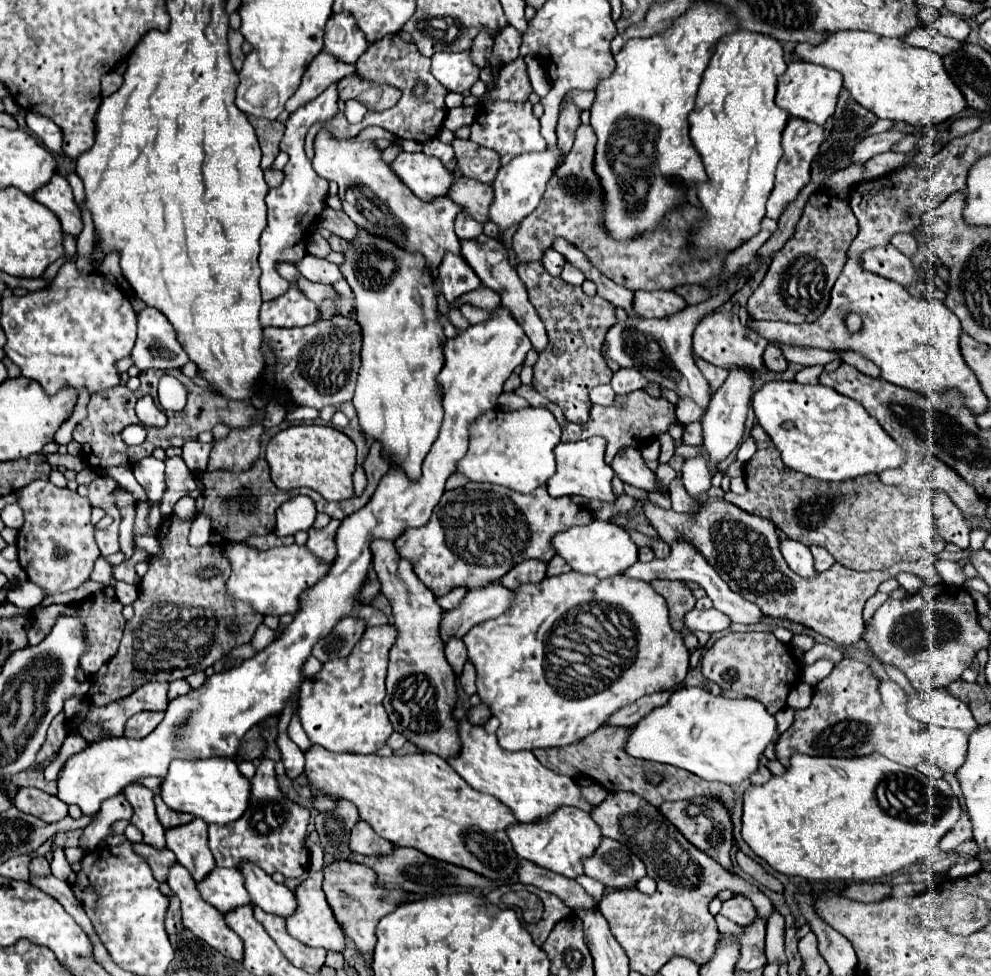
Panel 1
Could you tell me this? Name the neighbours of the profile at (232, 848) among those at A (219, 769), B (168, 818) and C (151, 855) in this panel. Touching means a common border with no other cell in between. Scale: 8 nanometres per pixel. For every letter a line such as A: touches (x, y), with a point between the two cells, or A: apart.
A: touches (243, 812)
B: apart
C: apart

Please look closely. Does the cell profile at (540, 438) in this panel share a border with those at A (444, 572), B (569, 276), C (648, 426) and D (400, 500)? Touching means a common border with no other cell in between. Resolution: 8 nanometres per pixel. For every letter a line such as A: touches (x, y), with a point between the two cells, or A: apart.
A: touches (507, 487)
B: apart
C: touches (553, 415)
D: touches (470, 434)

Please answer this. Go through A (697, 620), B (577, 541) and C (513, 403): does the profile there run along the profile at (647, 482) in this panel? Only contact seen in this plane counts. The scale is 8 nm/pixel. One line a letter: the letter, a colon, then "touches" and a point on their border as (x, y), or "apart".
A: apart
B: apart
C: apart

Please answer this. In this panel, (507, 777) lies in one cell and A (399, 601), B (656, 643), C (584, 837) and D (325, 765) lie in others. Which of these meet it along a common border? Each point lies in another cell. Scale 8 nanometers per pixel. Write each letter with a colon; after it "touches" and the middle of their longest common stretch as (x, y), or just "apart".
A: touches (459, 741)
B: touches (508, 749)
C: touches (553, 811)
D: touches (481, 791)

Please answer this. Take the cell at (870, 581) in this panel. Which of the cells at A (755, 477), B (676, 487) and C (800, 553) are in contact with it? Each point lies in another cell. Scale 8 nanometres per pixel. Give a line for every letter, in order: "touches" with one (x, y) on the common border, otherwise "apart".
A: touches (749, 512)
B: touches (680, 512)
C: touches (789, 567)

